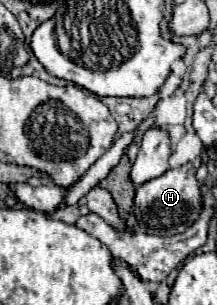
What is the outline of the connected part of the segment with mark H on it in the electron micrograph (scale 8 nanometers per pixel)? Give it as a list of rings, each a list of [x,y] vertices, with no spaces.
[[[184,164],[136,188],[134,216],[142,232],[156,236],[174,236],[192,226],[192,222],[196,222],[200,214],[200,182],[194,174],[194,164]]]

